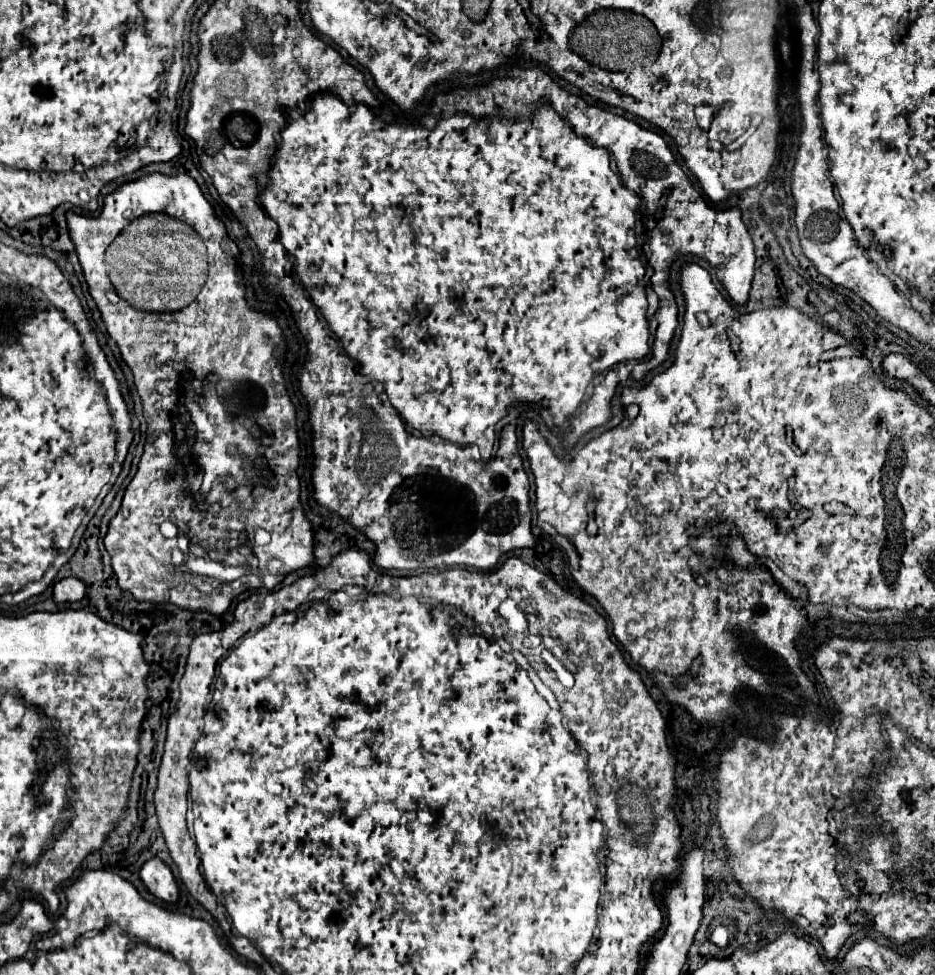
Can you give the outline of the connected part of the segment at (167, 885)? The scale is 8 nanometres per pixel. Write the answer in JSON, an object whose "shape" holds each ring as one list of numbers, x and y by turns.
{"shape":[[158,857,146,861,142,865,142,871,140,871,140,879,144,881,144,885,148,887,148,891,166,901,166,903,174,903,178,901,178,885,176,885,176,879,170,871,170,867,160,861]]}

